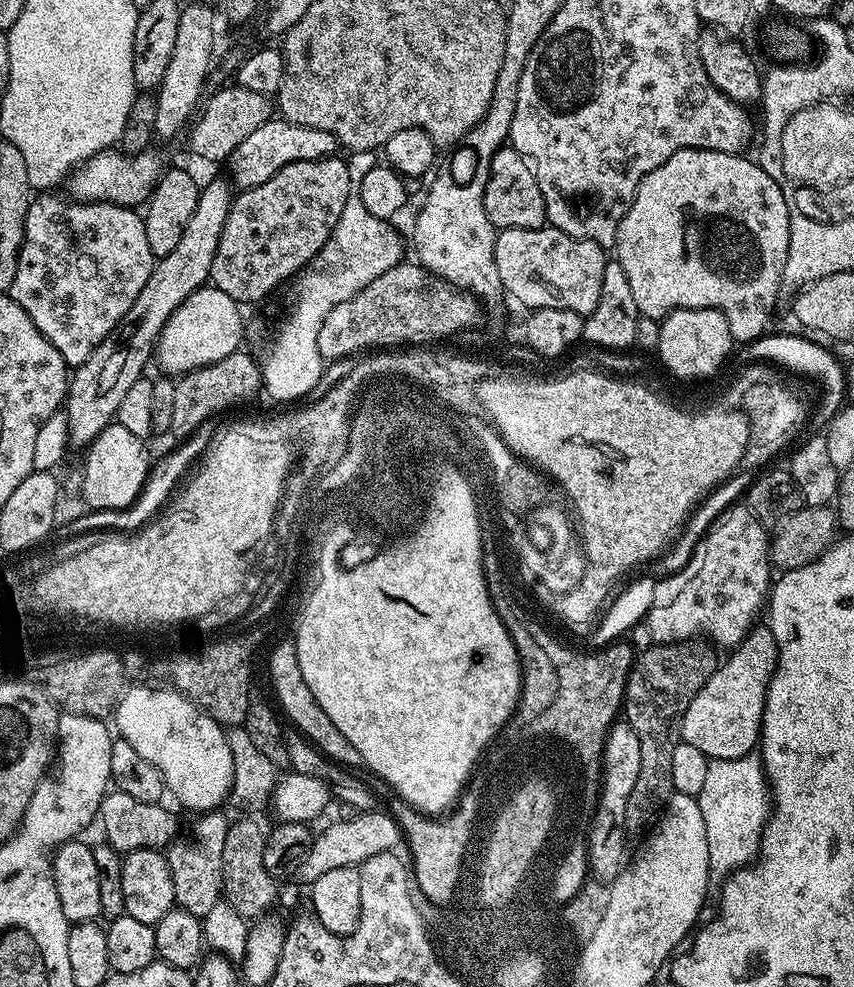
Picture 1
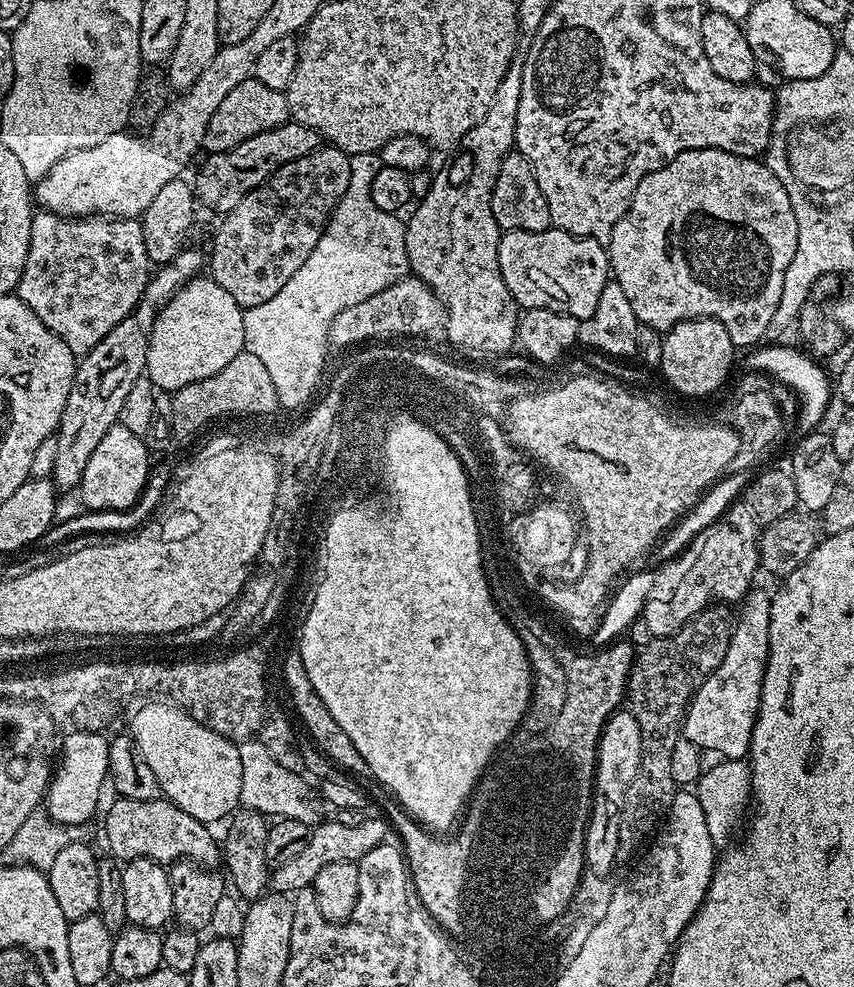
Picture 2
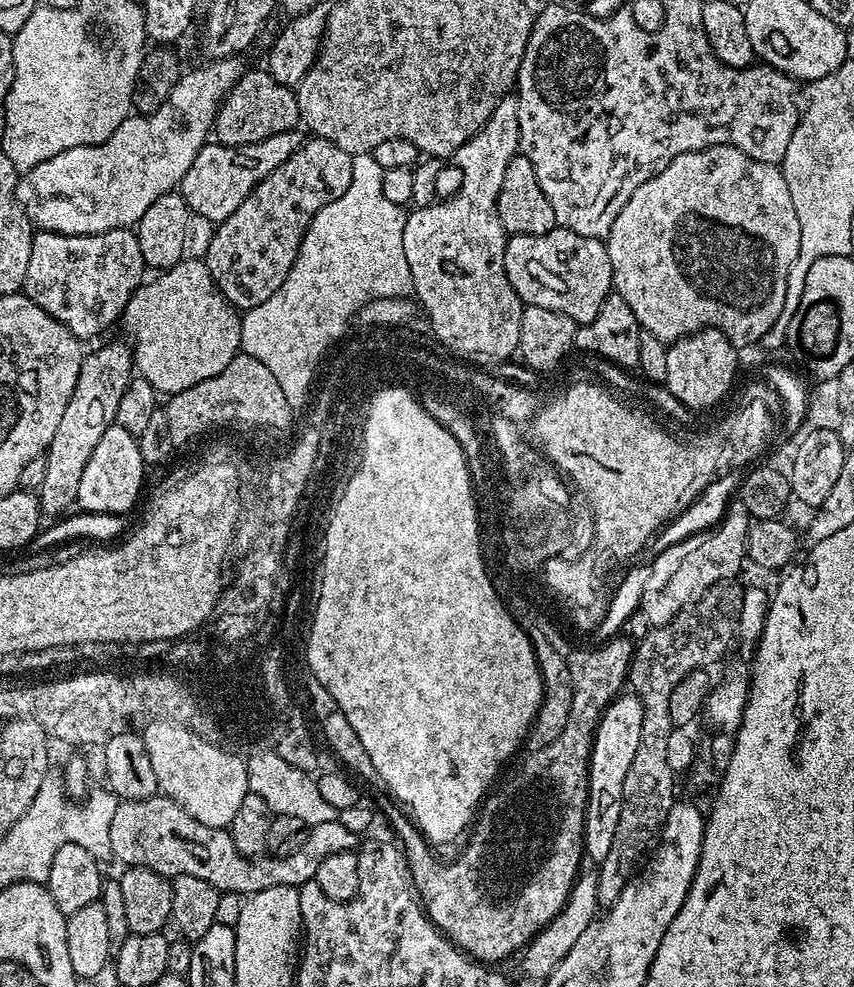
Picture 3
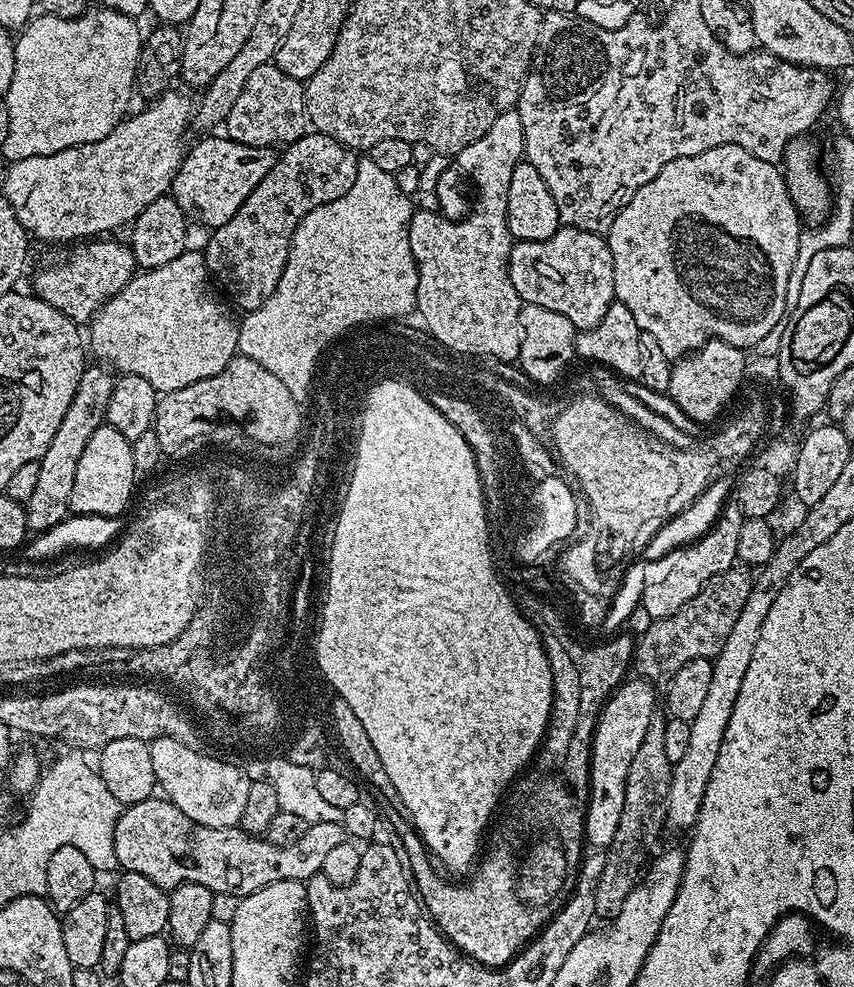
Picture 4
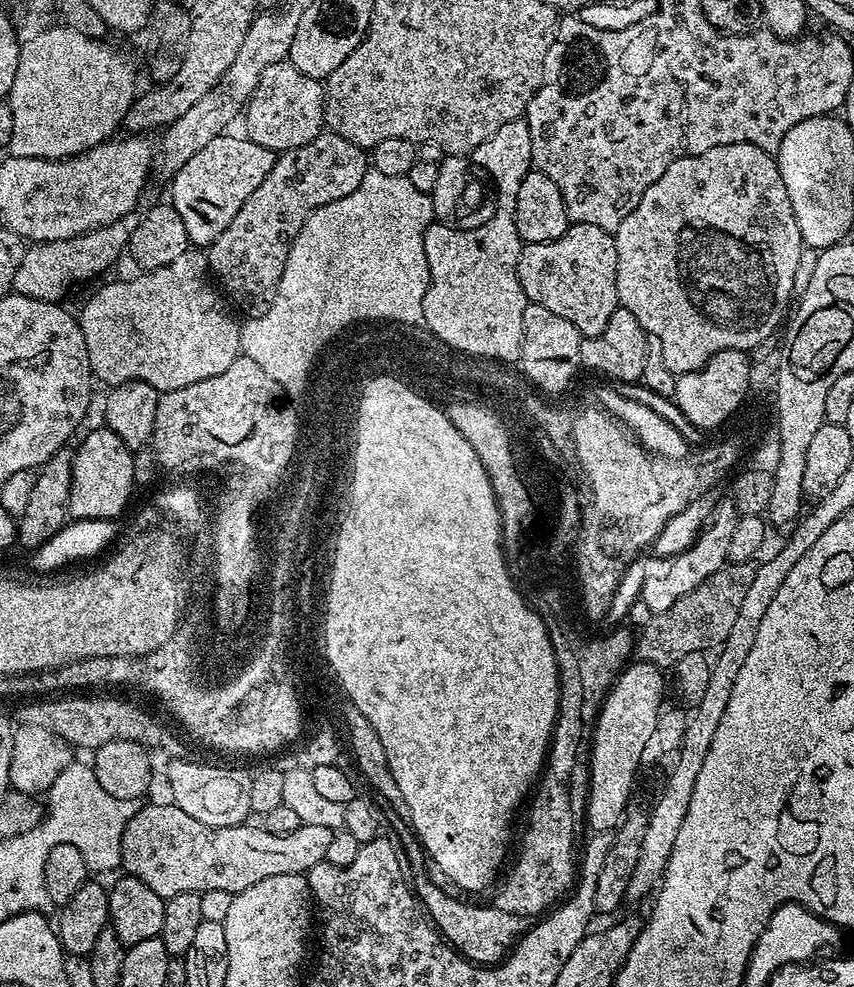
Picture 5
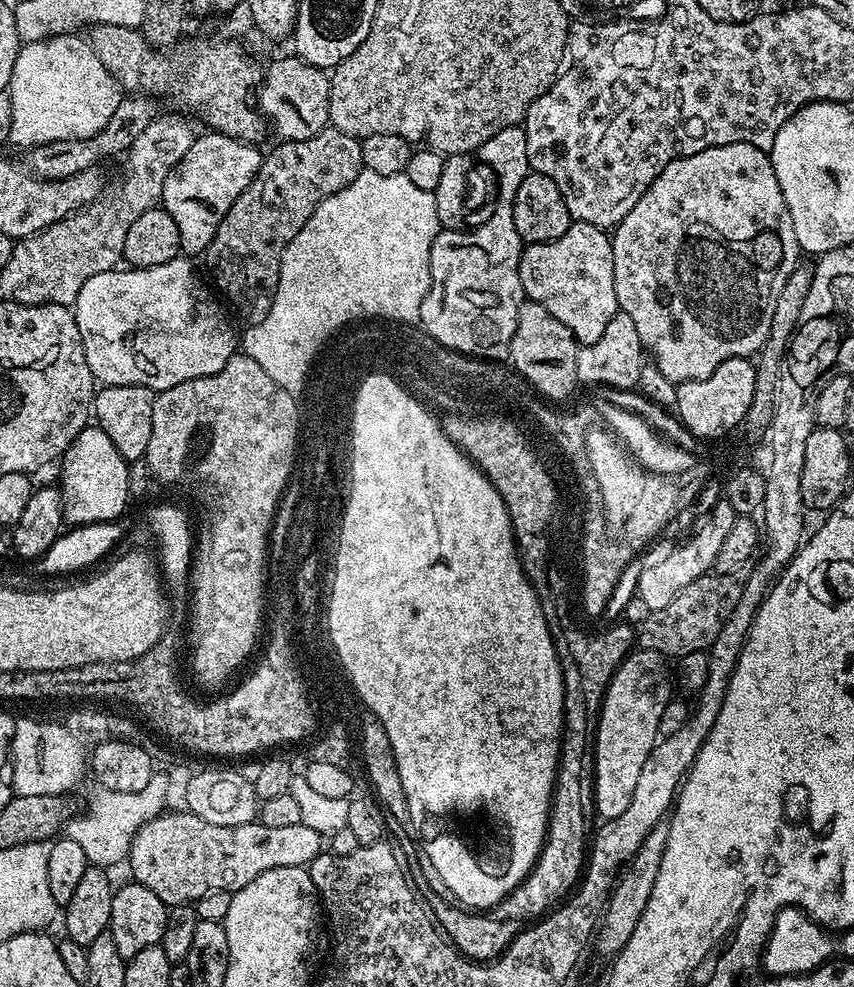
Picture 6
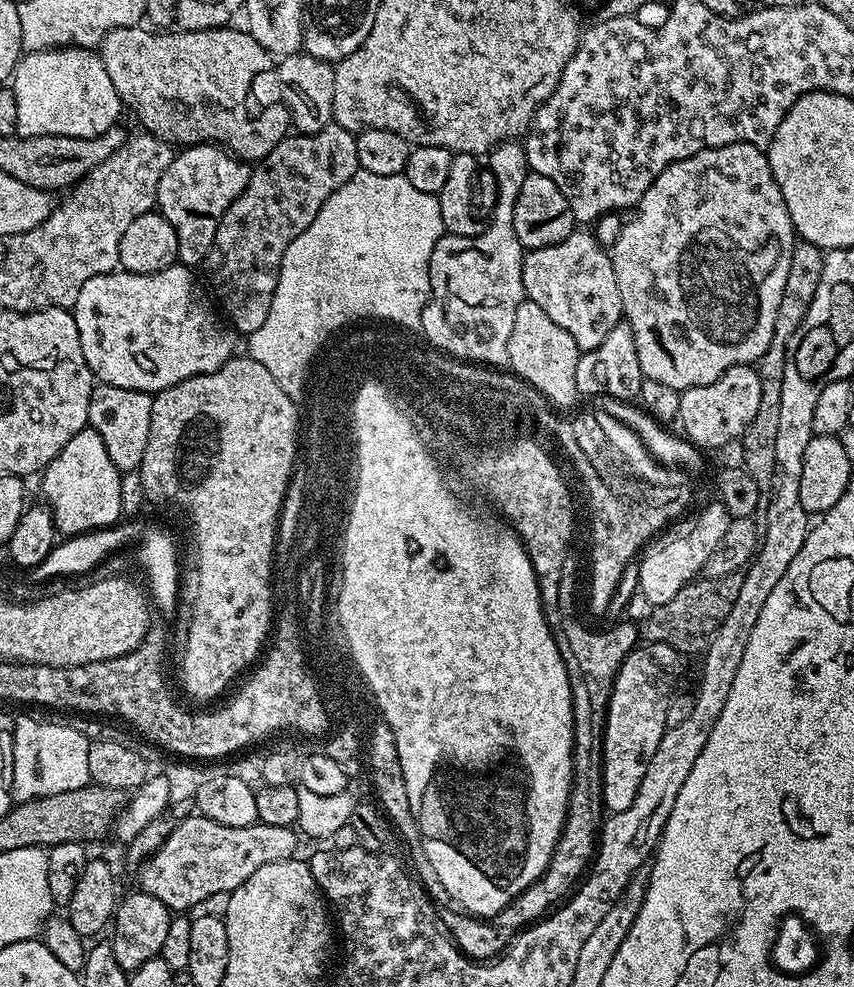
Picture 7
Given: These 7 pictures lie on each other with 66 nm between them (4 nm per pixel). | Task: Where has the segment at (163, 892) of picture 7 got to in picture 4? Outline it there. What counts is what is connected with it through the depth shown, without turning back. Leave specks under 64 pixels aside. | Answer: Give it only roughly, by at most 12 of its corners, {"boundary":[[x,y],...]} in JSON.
{"boundary":[[167,798],[123,809],[114,851],[154,886],[254,894],[308,881],[346,841],[202,826]]}

